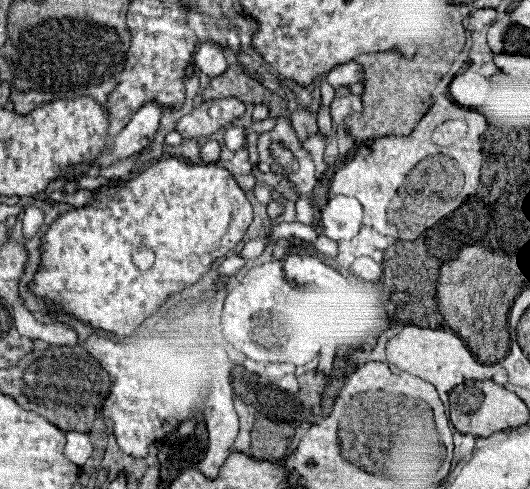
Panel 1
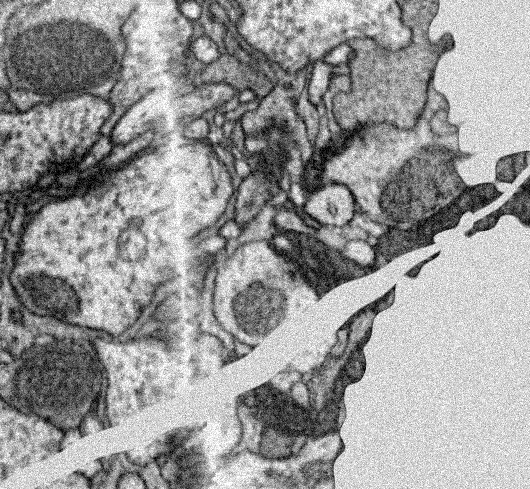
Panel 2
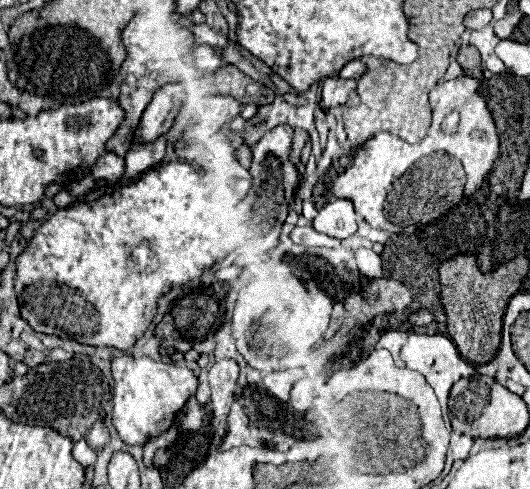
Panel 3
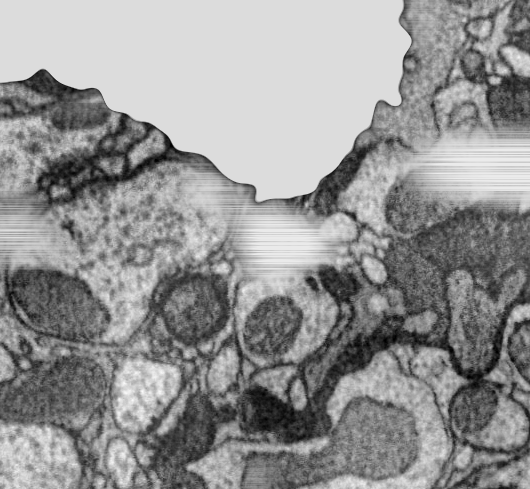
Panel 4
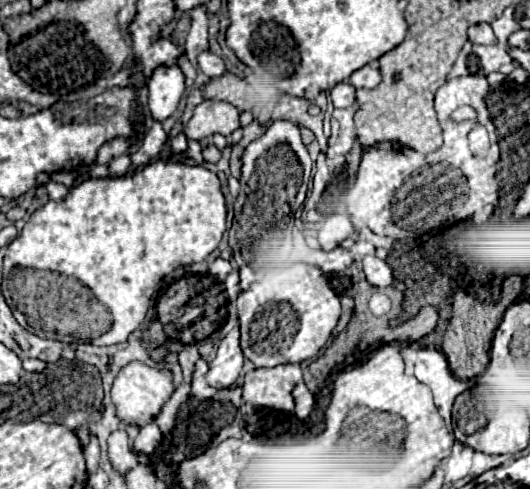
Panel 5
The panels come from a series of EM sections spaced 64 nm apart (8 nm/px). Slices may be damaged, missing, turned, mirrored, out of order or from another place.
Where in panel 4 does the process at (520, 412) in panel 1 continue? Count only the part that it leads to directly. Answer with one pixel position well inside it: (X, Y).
(481, 415)

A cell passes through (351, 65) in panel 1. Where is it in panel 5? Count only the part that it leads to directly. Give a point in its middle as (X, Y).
(369, 76)

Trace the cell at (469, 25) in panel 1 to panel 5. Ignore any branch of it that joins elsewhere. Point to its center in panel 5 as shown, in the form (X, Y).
(483, 33)

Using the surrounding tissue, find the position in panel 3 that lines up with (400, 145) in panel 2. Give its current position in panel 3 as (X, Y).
(403, 151)

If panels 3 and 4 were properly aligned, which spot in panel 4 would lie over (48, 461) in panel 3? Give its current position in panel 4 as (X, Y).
(46, 455)

